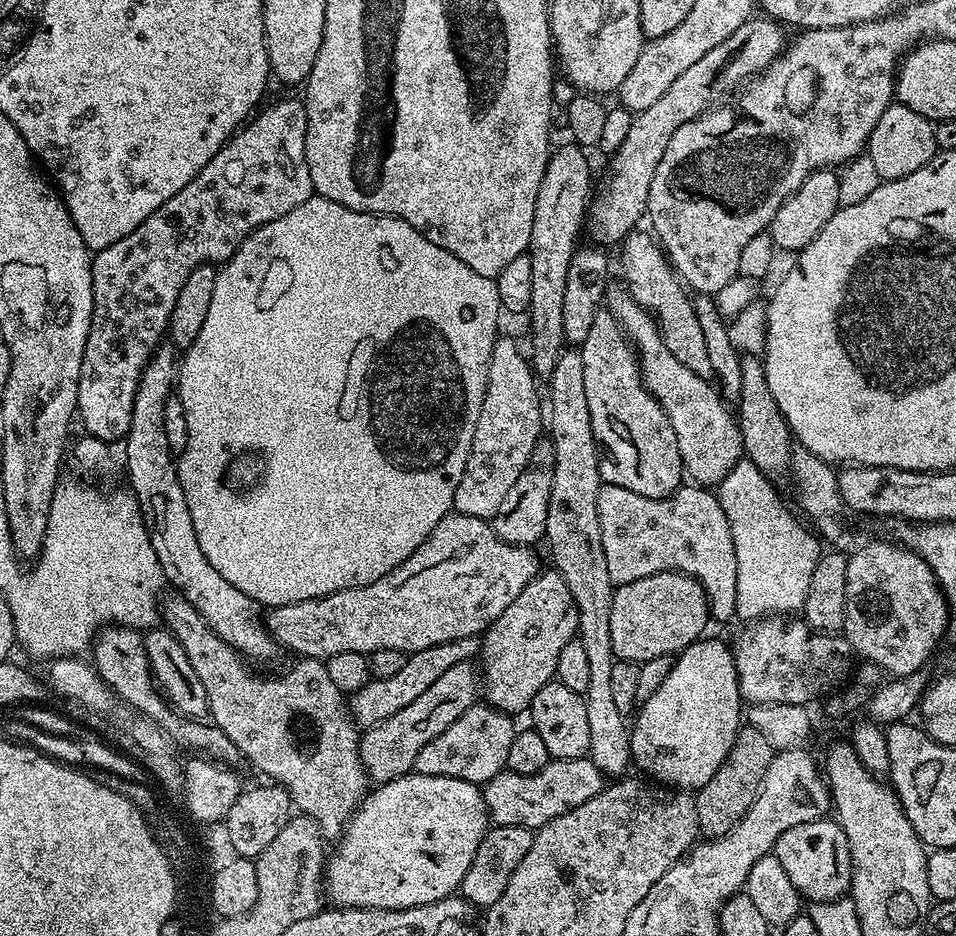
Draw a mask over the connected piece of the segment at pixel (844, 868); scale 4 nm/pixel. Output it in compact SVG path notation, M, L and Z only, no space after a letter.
M825 819L823 824L824 828L801 826L786 830L786 834L778 838L774 849L778 862L782 862L790 882L794 882L801 897L817 904L841 899L852 886L852 859L846 834L835 819Z

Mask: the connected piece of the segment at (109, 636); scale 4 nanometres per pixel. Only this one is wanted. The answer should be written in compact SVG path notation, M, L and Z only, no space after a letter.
M105 626L96 634L96 639L90 649L90 663L110 686L117 701L129 704L133 713L153 720L159 728L173 741L176 740L184 748L189 748L192 754L199 754L213 762L224 766L236 766L241 763L242 757L238 746L222 734L222 730L211 722L201 722L196 718L185 718L175 711L171 704L164 698L164 693L156 687L156 679L152 676L150 658L146 658L146 646L143 635L137 629L123 626Z

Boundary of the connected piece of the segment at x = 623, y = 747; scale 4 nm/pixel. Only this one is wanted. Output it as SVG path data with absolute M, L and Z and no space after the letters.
M561 351L558 362L554 362L554 374L547 377L548 396L546 392L546 428L552 431L550 441L553 446L554 474L553 486L550 489L549 510L546 513L546 524L543 539L548 542L552 551L551 567L559 572L562 582L570 590L574 598L574 606L578 606L578 638L586 650L586 663L590 666L590 686L584 696L586 702L586 722L590 725L590 750L588 756L598 766L598 770L608 778L620 778L633 763L632 734L625 713L614 706L614 697L610 686L610 670L614 663L610 646L610 606L614 585L610 578L610 569L606 567L606 554L602 554L602 530L598 530L598 490L601 486L600 452L594 438L594 430L590 426L590 406L586 403L586 381L582 371L582 358L579 351Z

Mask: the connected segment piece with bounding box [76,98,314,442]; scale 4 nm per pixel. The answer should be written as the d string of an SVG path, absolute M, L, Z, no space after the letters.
M303 99L296 100L280 100L277 104L272 104L268 109L257 111L237 131L236 135L225 144L222 150L218 150L218 154L214 154L214 158L210 158L210 162L206 162L206 166L192 179L189 184L182 186L182 190L178 190L178 194L174 194L174 198L170 198L170 202L166 202L162 206L158 206L158 210L154 210L154 214L150 214L150 218L146 218L146 222L142 222L142 226L138 226L138 230L134 230L130 234L126 234L126 238L118 238L118 242L114 242L114 246L106 246L102 251L95 253L92 257L92 293L94 294L94 306L92 307L92 321L90 322L90 334L86 338L86 350L82 358L82 370L80 371L80 381L78 382L78 420L84 423L83 431L89 436L98 438L105 442L123 441L130 430L130 418L134 410L134 394L138 390L138 382L142 378L142 374L146 370L146 366L150 362L150 358L156 353L156 349L160 347L165 339L168 323L170 322L170 314L174 310L174 302L178 302L178 290L182 290L182 286L186 286L186 278L190 278L190 274L198 266L210 264L219 266L225 260L229 260L233 254L240 248L240 244L255 228L261 228L266 222L274 222L274 218L282 218L282 214L290 214L290 210L294 210L294 206L302 206L302 202L306 202L314 194L312 183L310 182L310 170L306 166L306 110L304 109Z

